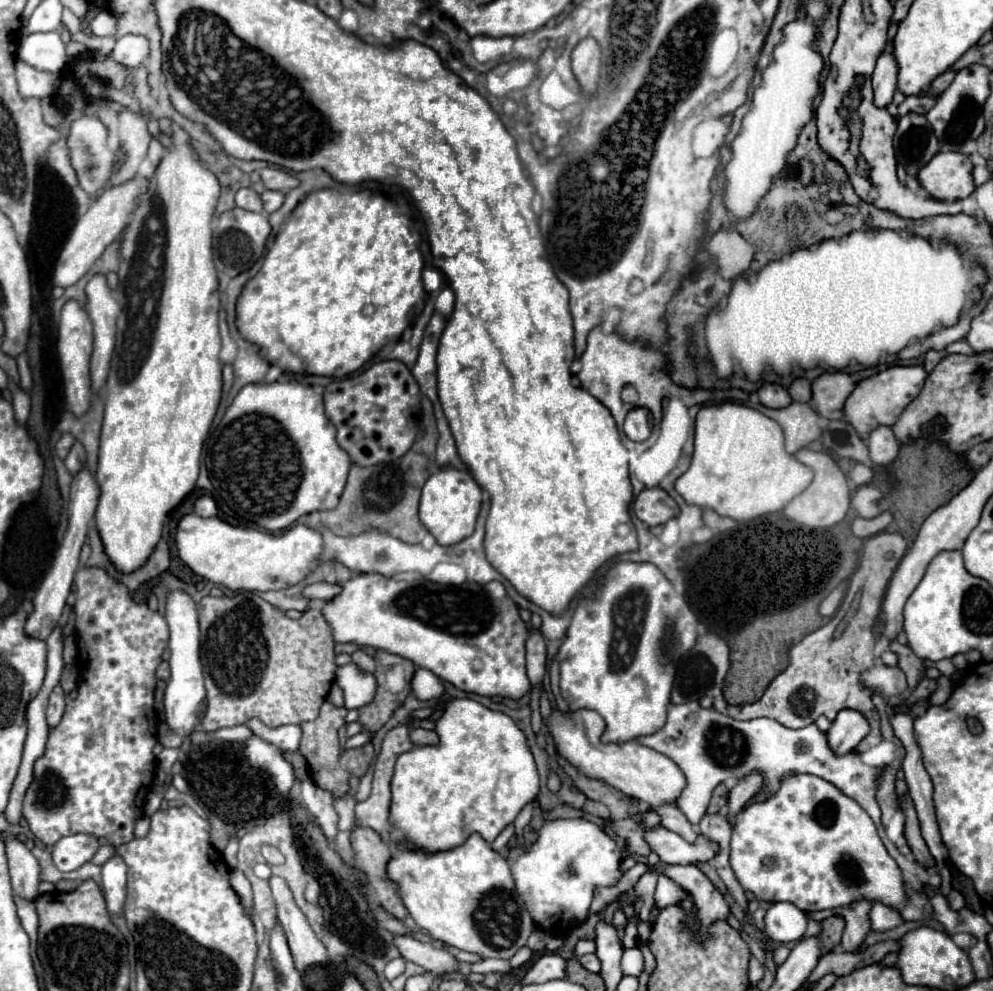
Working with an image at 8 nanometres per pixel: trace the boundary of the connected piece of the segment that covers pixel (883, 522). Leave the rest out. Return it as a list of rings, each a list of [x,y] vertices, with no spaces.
[[[882,513],[874,519],[862,519],[862,517],[856,517],[854,523],[852,523],[852,533],[860,539],[868,539],[880,531],[886,529],[886,525],[892,521],[892,515],[890,513]]]

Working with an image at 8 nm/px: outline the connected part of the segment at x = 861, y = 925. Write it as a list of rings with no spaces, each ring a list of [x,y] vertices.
[[[858,901],[858,903],[852,903],[850,907],[832,909],[832,911],[812,911],[812,913],[806,913],[806,915],[810,919],[816,919],[816,921],[822,921],[824,917],[830,917],[830,915],[842,915],[846,919],[842,949],[852,953],[852,951],[860,949],[860,945],[864,943],[864,937],[870,931],[870,921],[868,921],[870,907],[872,907],[870,901]]]

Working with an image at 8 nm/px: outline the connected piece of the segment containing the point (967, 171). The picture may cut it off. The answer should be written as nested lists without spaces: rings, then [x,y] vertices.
[[[938,153],[918,173],[920,185],[940,201],[956,201],[968,197],[976,185],[972,179],[972,161],[966,153]]]

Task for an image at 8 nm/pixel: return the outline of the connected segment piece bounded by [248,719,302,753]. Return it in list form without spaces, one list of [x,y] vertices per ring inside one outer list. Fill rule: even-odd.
[[[252,719],[248,721],[248,727],[264,741],[276,745],[280,751],[284,753],[290,753],[290,751],[298,751],[298,745],[300,745],[300,727],[298,725],[282,725],[282,727],[266,727],[264,723]]]

